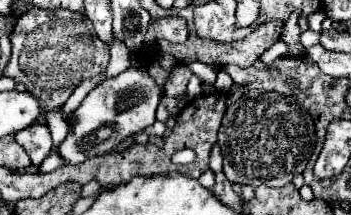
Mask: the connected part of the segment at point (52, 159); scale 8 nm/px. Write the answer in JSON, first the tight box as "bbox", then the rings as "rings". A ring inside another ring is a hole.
{"bbox":[38,151,64,173],"rings":[[[52,151],[52,153],[50,153],[50,157],[42,161],[42,165],[38,167],[38,171],[40,171],[40,173],[50,173],[50,171],[58,169],[60,165],[64,165],[64,163],[62,163],[62,159],[58,159],[58,157],[56,157],[56,151]]]}

